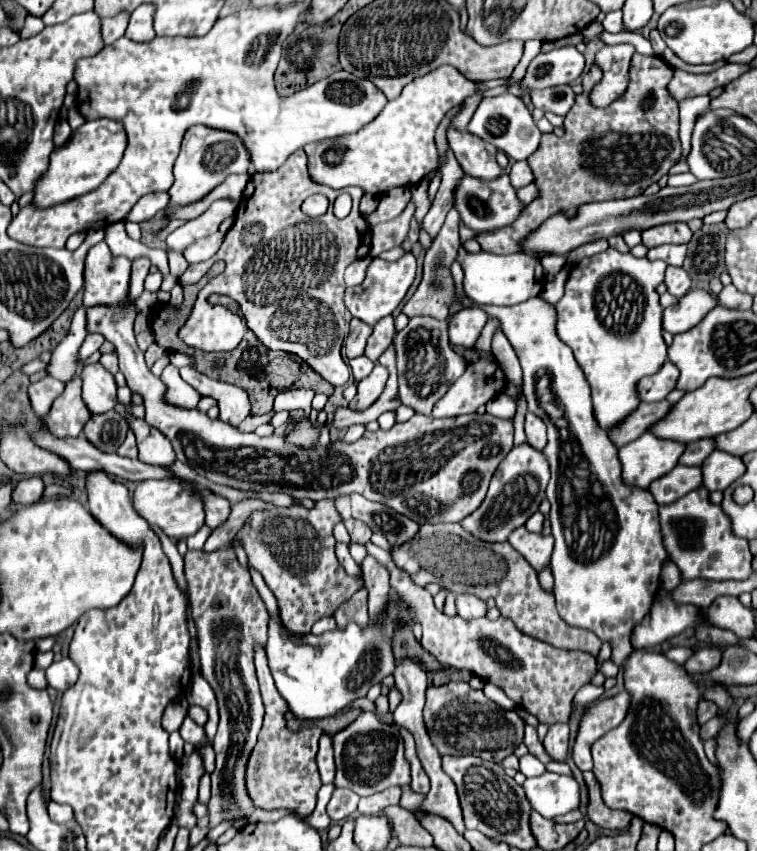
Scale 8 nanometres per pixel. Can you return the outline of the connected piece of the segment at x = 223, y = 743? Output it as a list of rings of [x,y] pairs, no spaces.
[[[232,548],[212,554],[204,554],[202,550],[188,550],[184,556],[184,570],[192,600],[192,618],[198,628],[202,674],[212,686],[220,708],[220,724],[214,738],[216,770],[212,774],[212,798],[208,804],[210,828],[214,828],[224,818],[236,816],[240,812],[250,814],[254,810],[250,798],[244,792],[242,776],[264,718],[264,704],[258,690],[252,646],[256,642],[266,644],[268,610],[250,580],[250,572],[238,562]]]

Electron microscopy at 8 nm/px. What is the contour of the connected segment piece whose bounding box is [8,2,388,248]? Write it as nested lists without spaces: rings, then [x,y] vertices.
[[[310,2],[274,8],[250,6],[226,18],[220,18],[216,26],[200,38],[156,36],[150,42],[132,42],[128,38],[120,38],[112,46],[106,46],[100,54],[82,58],[76,64],[74,74],[74,80],[78,82],[78,110],[86,120],[108,116],[118,118],[124,124],[128,134],[128,148],[124,152],[124,158],[118,170],[114,170],[110,178],[94,192],[48,208],[38,208],[34,204],[20,208],[18,216],[14,216],[8,226],[8,234],[28,246],[64,248],[68,236],[74,232],[108,228],[110,224],[120,222],[142,196],[156,190],[167,192],[170,189],[174,182],[172,170],[184,132],[194,124],[204,124],[238,134],[246,144],[255,169],[258,172],[273,172],[298,148],[304,148],[306,144],[316,140],[358,132],[362,126],[372,122],[372,116],[378,116],[388,100],[370,80],[360,80],[346,70],[338,70],[326,80],[318,80],[310,88],[304,88],[290,98],[278,96],[274,88],[274,73],[282,55],[282,42],[296,30],[300,22],[304,22],[304,14],[308,12],[308,8]]]

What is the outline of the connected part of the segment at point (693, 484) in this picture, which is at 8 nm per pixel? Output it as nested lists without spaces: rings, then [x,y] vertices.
[[[678,464],[668,476],[662,476],[656,482],[652,482],[648,490],[658,504],[670,504],[700,486],[702,486],[702,466]]]

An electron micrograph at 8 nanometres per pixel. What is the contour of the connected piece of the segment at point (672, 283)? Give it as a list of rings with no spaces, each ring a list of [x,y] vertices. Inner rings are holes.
[[[668,266],[666,270],[666,280],[664,280],[668,292],[676,298],[682,298],[690,290],[690,276],[684,272],[684,268]]]

